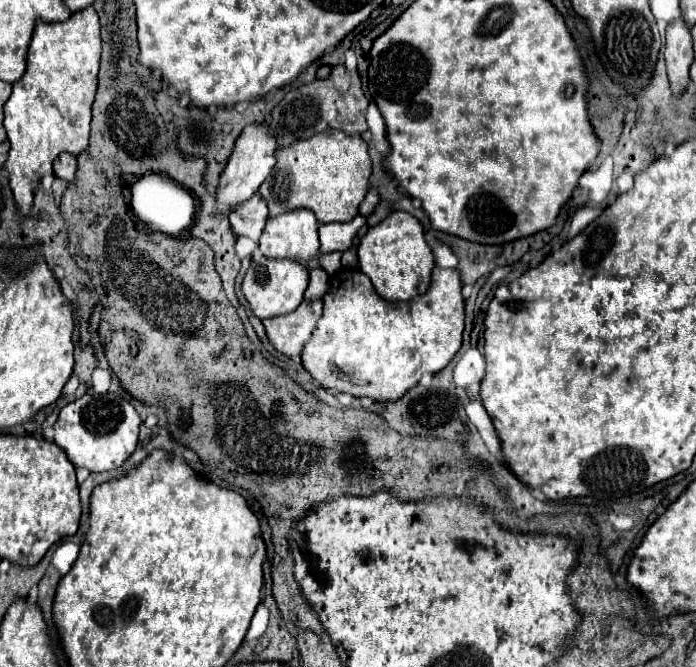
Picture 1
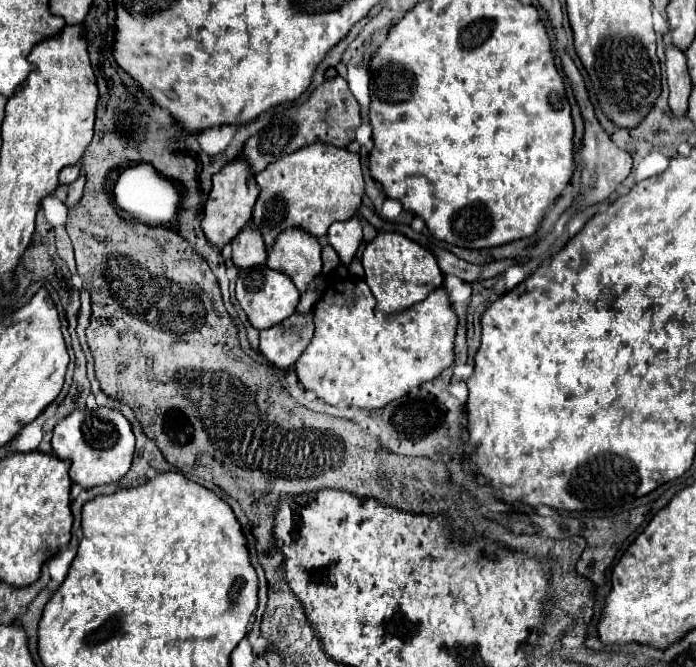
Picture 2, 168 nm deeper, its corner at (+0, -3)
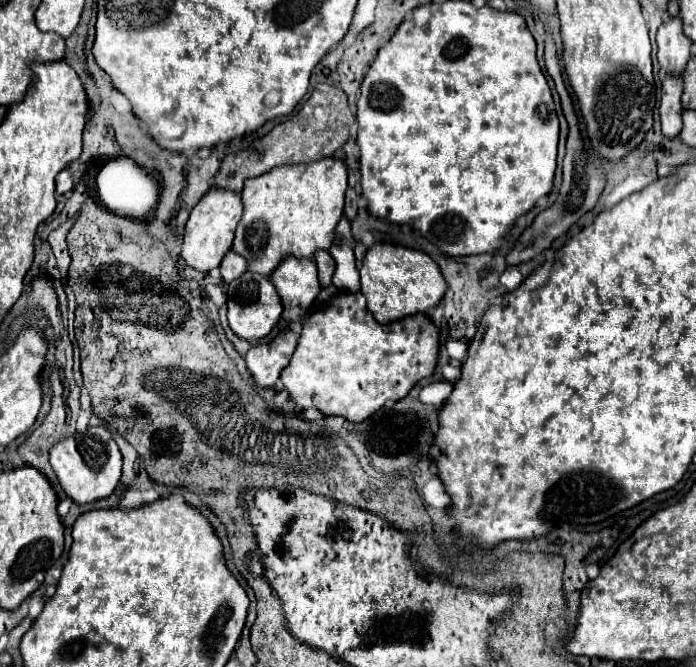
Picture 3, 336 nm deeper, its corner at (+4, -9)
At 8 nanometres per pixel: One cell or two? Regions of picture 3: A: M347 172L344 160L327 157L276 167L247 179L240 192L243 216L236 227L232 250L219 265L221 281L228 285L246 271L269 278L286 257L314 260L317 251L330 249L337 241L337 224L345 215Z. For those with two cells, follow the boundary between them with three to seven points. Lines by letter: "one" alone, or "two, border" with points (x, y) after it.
A: two, border (232, 250), (244, 259), (247, 270)

